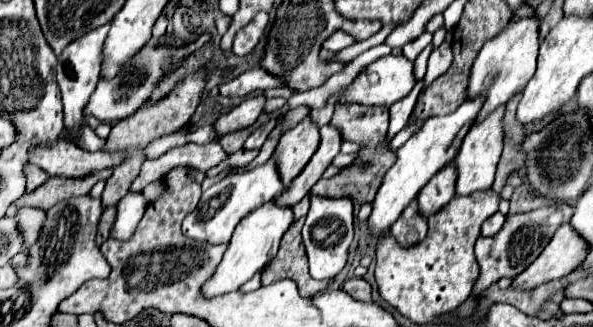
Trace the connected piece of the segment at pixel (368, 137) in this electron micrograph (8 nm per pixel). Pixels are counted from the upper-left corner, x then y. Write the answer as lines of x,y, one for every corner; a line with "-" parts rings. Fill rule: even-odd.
349,104
349,106
337,106
331,124
335,124
343,138
349,142
357,142
363,146
363,150
359,152
359,160
349,166
343,168
341,174
337,174
331,180
319,180
311,194
317,196
327,196
327,198
353,198
355,202
363,204
363,202
371,202
375,198
375,192
385,176
385,172
395,164
395,152
391,152
385,142
385,132
389,126
389,106
361,106
361,104

